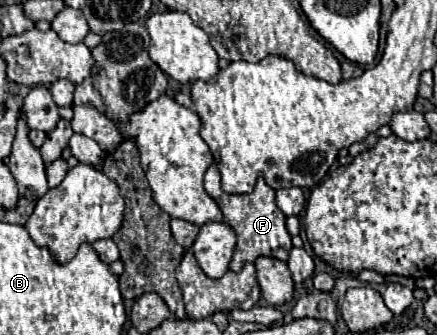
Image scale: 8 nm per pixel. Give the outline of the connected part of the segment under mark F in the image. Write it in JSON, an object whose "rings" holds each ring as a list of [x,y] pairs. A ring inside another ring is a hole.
{"rings":[[[212,163],[210,169],[206,171],[206,177],[204,177],[204,189],[218,203],[218,207],[220,207],[220,211],[224,215],[224,223],[230,225],[234,229],[236,237],[238,237],[236,251],[234,251],[232,263],[230,263],[232,271],[240,271],[244,263],[254,263],[262,255],[274,257],[274,259],[280,259],[280,261],[288,261],[288,253],[292,249],[292,237],[290,237],[290,233],[286,229],[284,213],[276,207],[274,189],[264,179],[258,179],[252,193],[230,195],[230,193],[222,191],[220,173],[216,169],[216,163]]]}

